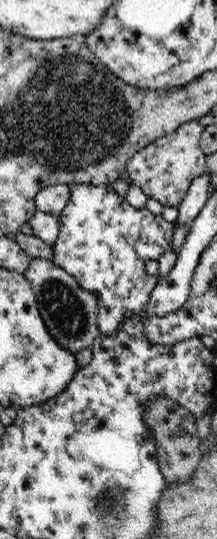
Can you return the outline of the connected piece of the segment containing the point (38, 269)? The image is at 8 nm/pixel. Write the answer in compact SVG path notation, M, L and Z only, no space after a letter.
M32 258L24 276L34 292L37 306L43 322L46 324L50 335L57 340L62 350L74 355L93 346L93 341L101 335L98 330L98 298L78 286L76 278L68 272L54 265L46 259Z

